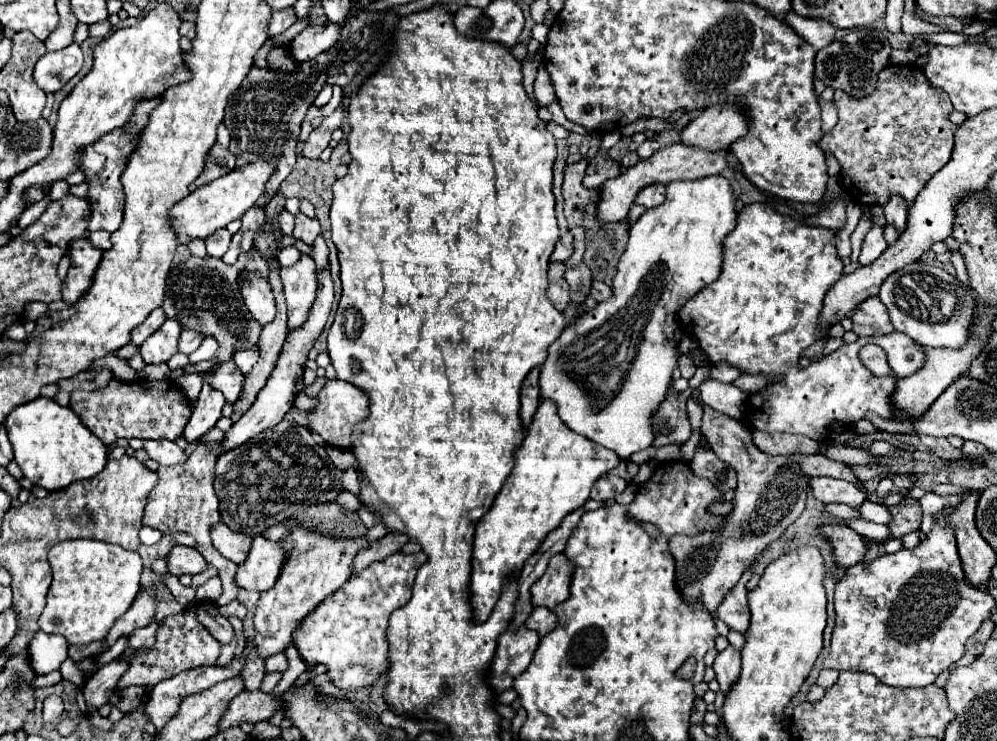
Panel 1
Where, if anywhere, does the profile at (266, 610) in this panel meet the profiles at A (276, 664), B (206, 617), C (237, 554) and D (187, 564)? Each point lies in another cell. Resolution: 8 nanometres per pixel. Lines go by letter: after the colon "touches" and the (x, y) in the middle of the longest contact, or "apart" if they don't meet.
A: touches (274, 654)
B: apart
C: apart
D: apart

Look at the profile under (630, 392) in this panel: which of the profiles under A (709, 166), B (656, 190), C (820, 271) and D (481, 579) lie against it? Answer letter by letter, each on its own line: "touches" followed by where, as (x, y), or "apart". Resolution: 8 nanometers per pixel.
A: touches (692, 179)
B: touches (662, 202)
C: touches (716, 278)
D: touches (578, 432)

